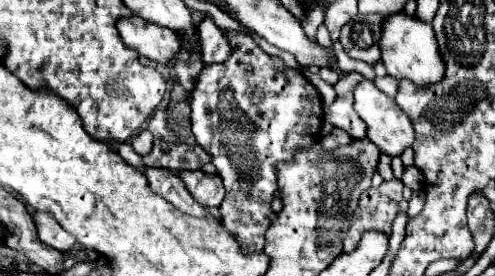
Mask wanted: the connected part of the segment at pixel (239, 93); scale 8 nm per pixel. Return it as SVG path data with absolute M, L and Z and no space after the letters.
M226 33L232 43L232 55L224 63L202 69L200 87L190 103L190 121L196 143L208 151L226 187L220 223L236 235L248 255L264 249L264 235L276 221L272 199L278 189L278 163L290 163L296 151L318 143L320 135L306 131L322 131L324 109L318 89L298 69L286 67L280 57L264 53L250 35Z

